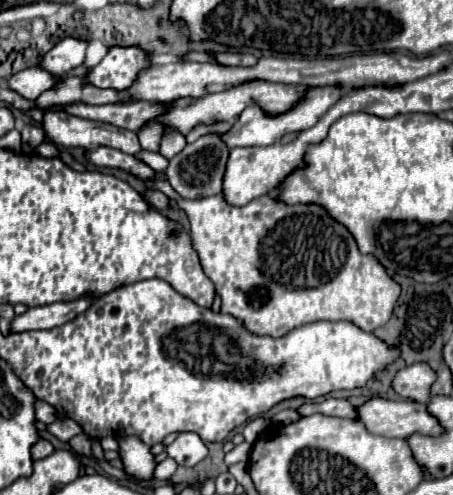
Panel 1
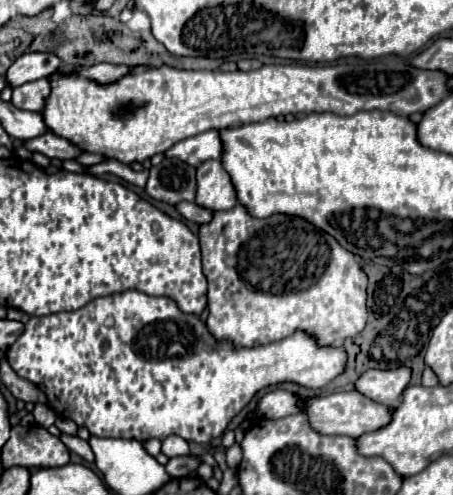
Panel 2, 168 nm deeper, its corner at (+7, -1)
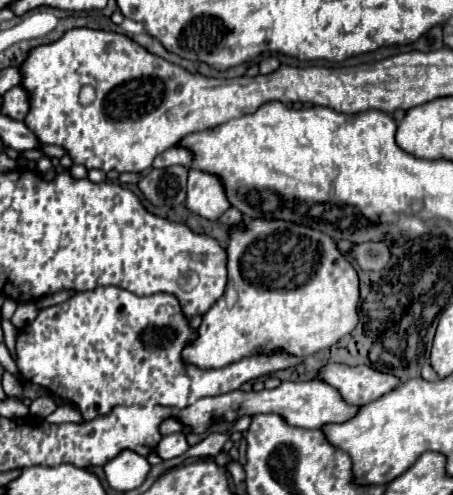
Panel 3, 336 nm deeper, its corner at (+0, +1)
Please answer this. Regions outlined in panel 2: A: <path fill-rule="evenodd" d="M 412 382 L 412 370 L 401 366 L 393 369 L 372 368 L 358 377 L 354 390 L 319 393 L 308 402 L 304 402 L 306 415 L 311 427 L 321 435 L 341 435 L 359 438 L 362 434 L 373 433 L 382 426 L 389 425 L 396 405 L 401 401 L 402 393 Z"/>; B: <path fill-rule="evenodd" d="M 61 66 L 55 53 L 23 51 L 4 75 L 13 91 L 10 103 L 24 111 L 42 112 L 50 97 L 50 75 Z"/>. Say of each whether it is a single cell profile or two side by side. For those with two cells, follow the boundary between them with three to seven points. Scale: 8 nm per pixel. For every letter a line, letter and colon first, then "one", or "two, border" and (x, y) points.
A: two, border (355, 389), (377, 402), (395, 406)
B: two, border (49, 78), (45, 76), (12, 88)

